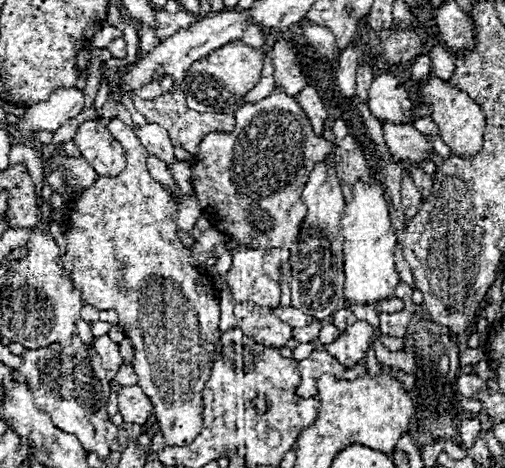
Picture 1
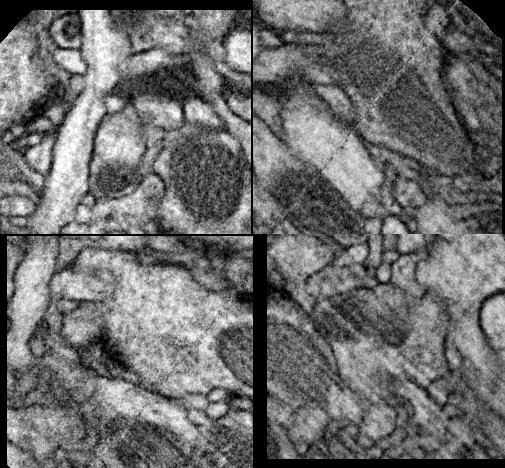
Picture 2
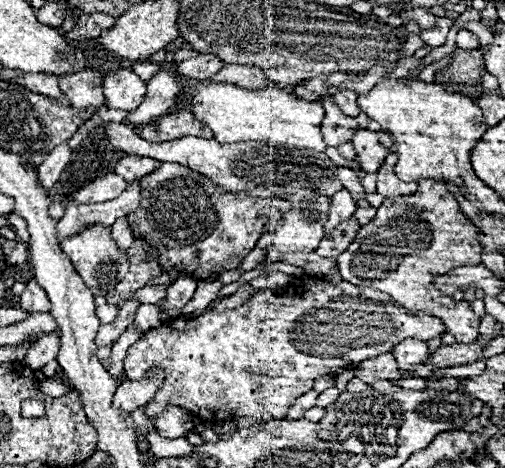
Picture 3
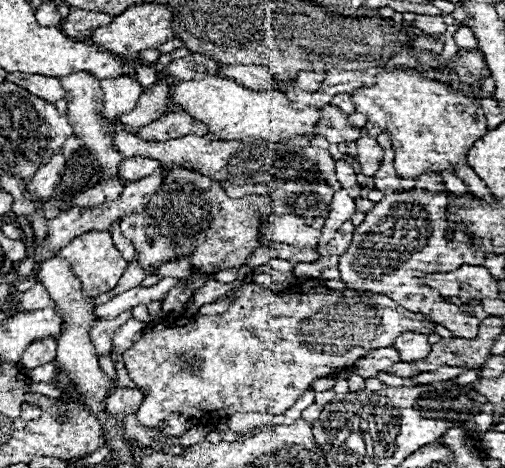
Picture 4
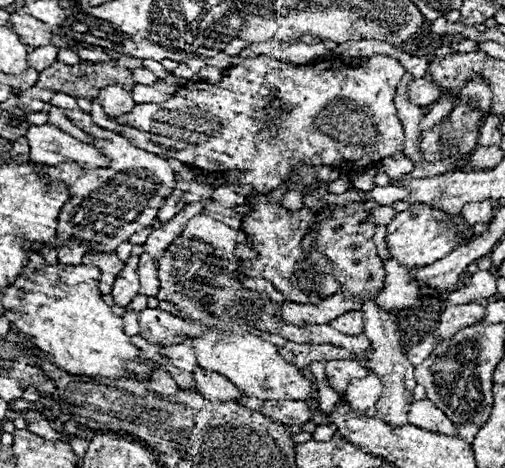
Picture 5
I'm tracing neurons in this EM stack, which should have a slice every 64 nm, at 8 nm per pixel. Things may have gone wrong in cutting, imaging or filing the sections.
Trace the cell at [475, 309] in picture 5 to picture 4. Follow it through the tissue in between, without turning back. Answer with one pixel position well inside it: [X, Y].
[44, 182]

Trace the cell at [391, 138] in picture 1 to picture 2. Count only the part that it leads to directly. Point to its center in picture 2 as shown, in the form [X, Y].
[274, 66]

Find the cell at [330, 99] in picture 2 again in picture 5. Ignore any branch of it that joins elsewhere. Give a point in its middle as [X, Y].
[214, 386]

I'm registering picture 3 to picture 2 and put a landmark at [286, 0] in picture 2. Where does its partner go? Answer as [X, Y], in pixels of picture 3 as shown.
[136, 28]

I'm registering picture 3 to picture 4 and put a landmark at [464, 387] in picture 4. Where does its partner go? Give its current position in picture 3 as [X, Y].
[464, 387]

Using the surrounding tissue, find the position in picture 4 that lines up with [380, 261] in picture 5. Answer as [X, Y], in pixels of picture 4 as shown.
[122, 232]

